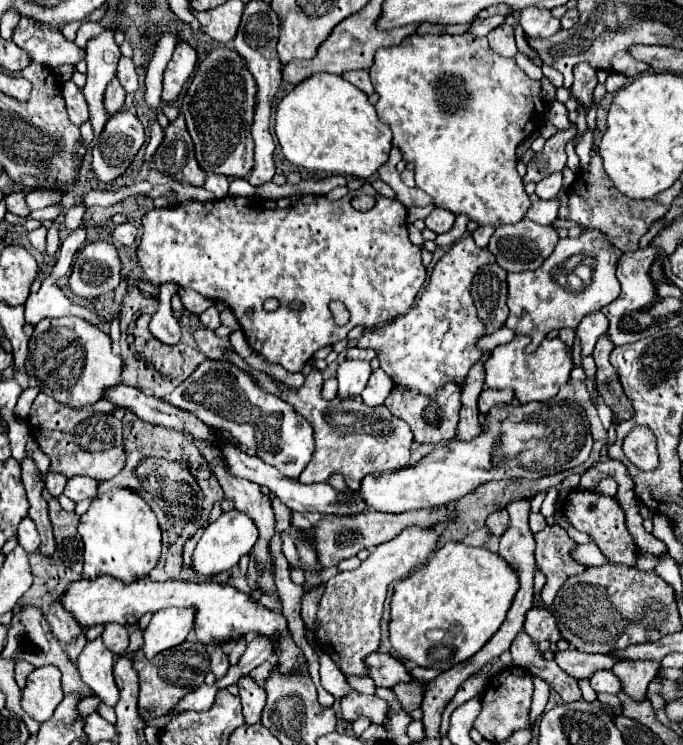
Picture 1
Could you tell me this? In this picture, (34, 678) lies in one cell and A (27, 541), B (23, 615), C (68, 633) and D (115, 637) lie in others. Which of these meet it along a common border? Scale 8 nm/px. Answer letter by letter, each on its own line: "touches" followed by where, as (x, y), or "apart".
A: apart
B: touches (58, 671)
C: apart
D: apart

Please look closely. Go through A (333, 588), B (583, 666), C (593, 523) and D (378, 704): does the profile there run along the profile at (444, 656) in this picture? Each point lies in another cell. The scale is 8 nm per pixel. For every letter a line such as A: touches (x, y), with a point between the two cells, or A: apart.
A: touches (416, 568)
B: apart
C: apart
D: apart

